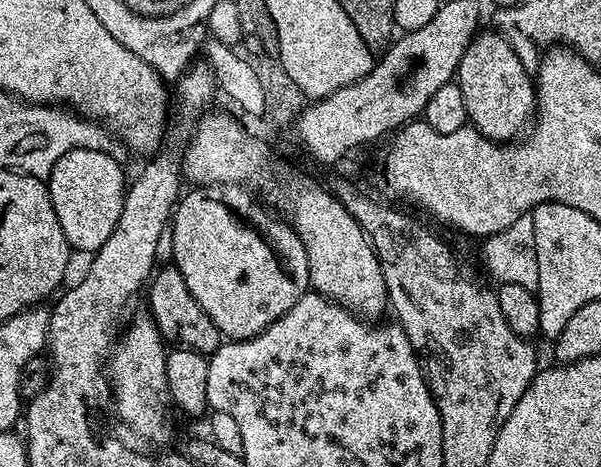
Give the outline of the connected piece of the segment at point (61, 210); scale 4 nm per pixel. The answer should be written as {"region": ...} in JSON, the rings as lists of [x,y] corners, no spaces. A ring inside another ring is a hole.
{"region":[[[74,149],[66,154],[54,166],[48,177],[48,187],[52,206],[56,210],[56,218],[60,218],[60,230],[64,230],[64,238],[69,242],[71,249],[87,254],[98,251],[104,242],[116,230],[116,222],[120,222],[120,214],[124,210],[124,198],[128,187],[128,176],[122,173],[116,155],[100,149]]]}

